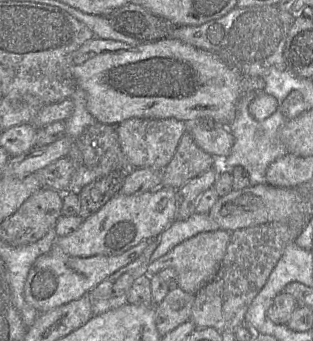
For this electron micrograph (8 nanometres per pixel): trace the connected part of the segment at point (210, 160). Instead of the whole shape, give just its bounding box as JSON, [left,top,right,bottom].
[162,131,217,190]

